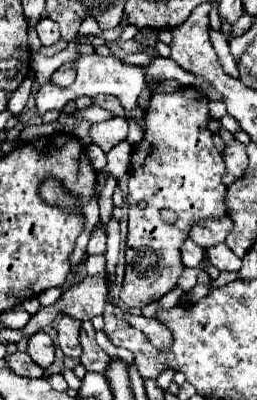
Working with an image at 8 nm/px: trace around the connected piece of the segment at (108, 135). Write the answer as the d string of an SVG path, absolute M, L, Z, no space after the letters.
M112 118L100 124L94 124L90 130L92 142L100 146L104 152L110 152L114 146L126 140L128 136L128 122L124 118Z

